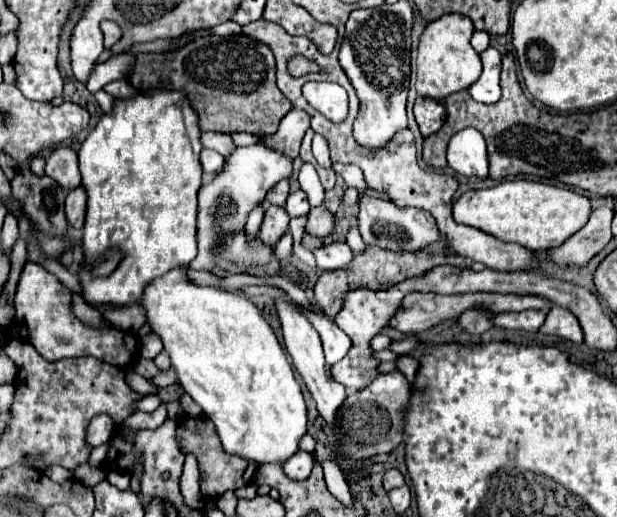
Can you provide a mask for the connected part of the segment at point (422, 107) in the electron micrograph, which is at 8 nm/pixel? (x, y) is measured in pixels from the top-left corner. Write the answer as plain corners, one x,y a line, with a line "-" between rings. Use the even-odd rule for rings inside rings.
418,96
416,104
414,104
414,116
420,126
422,136
426,138
430,134
436,134
442,128
444,120
446,120
446,108
442,102

